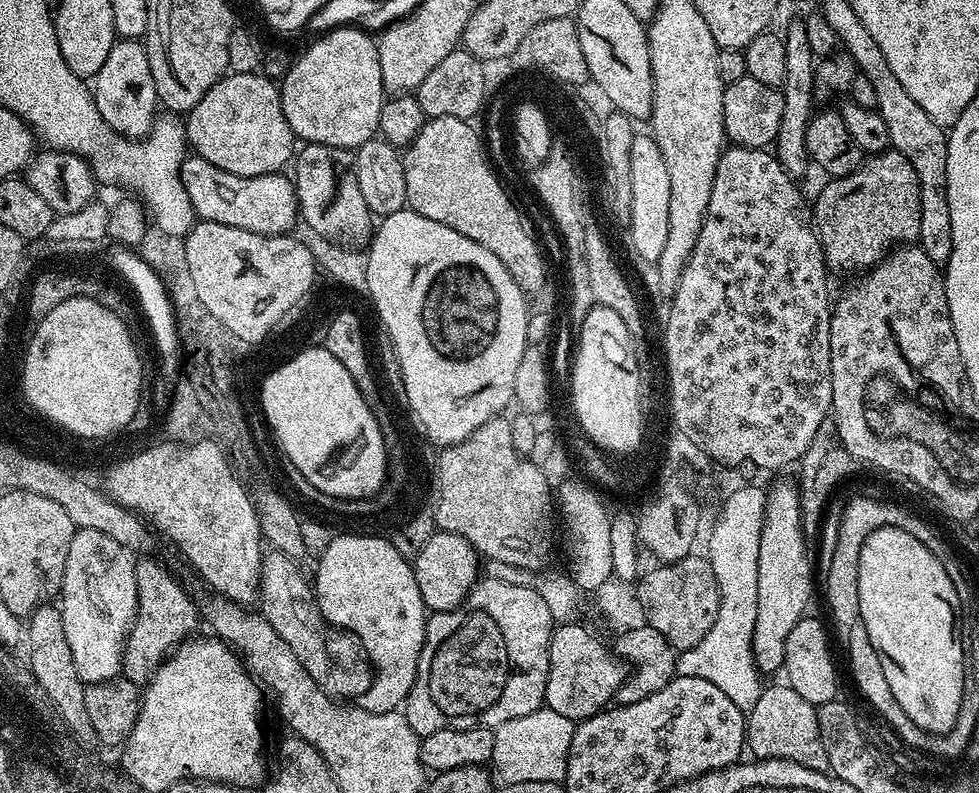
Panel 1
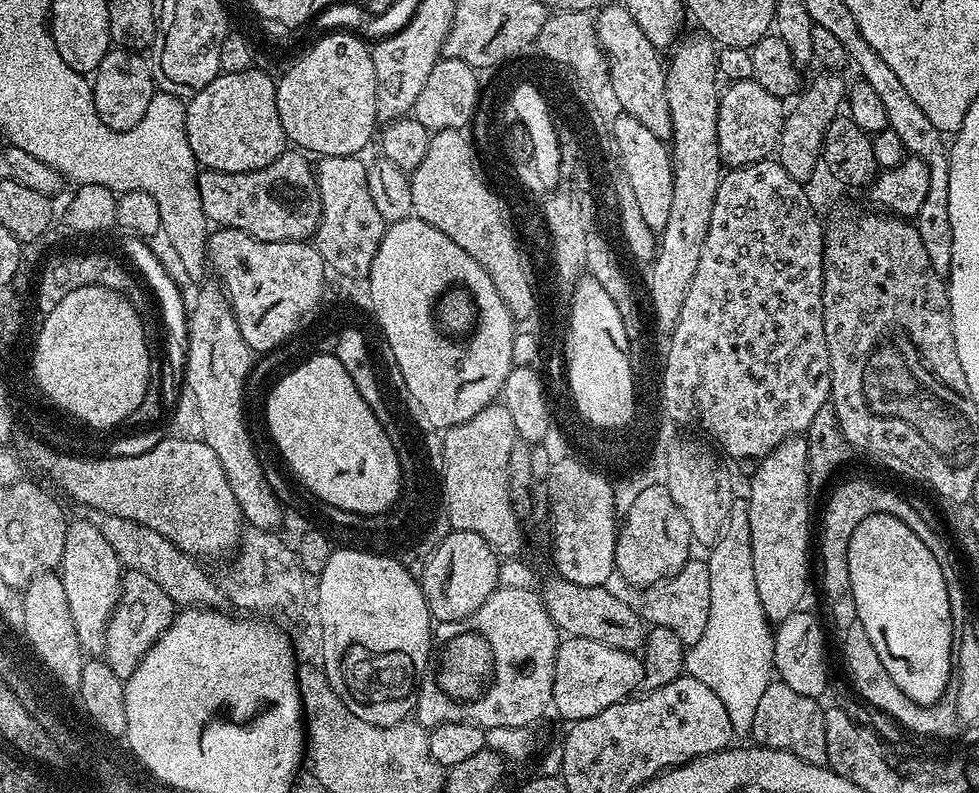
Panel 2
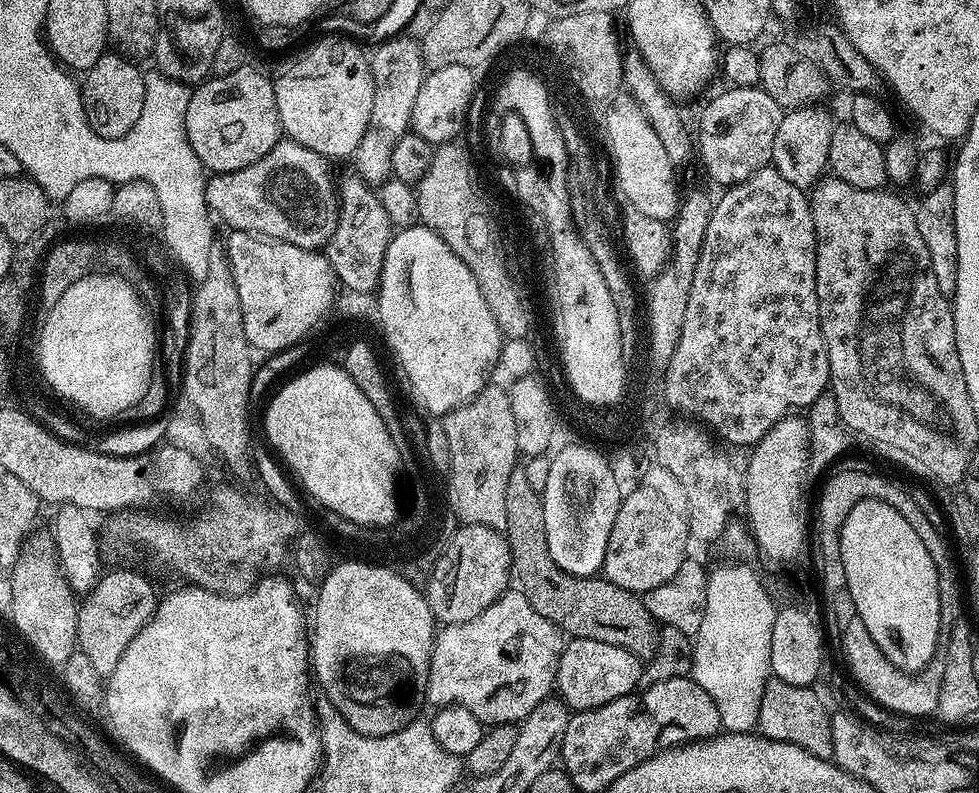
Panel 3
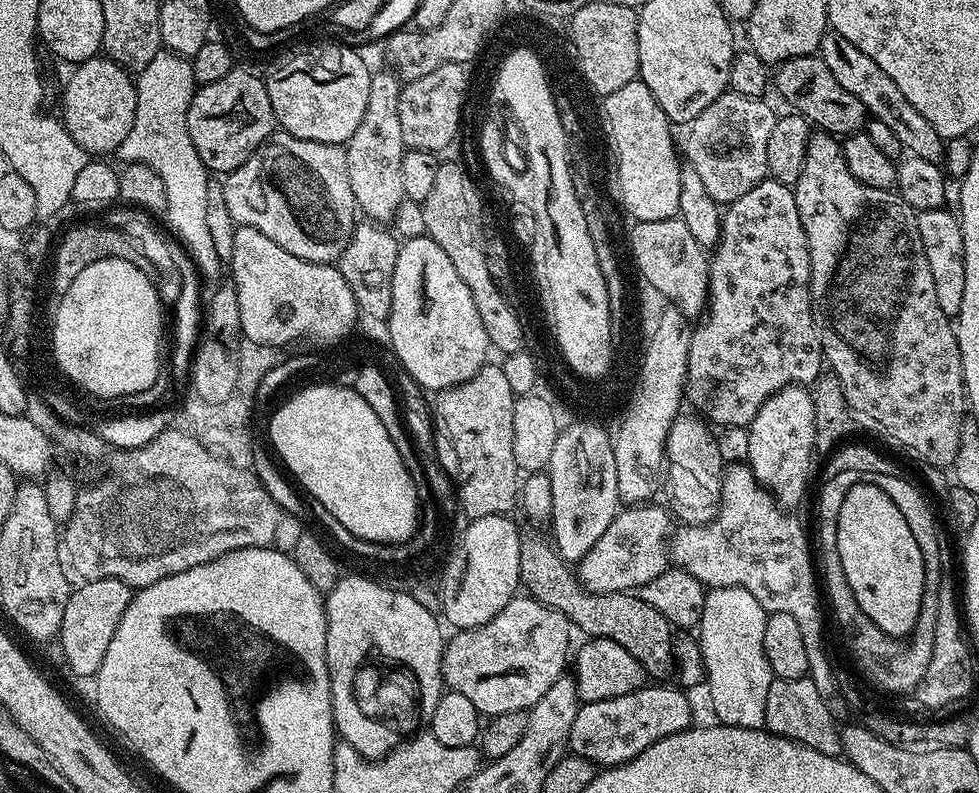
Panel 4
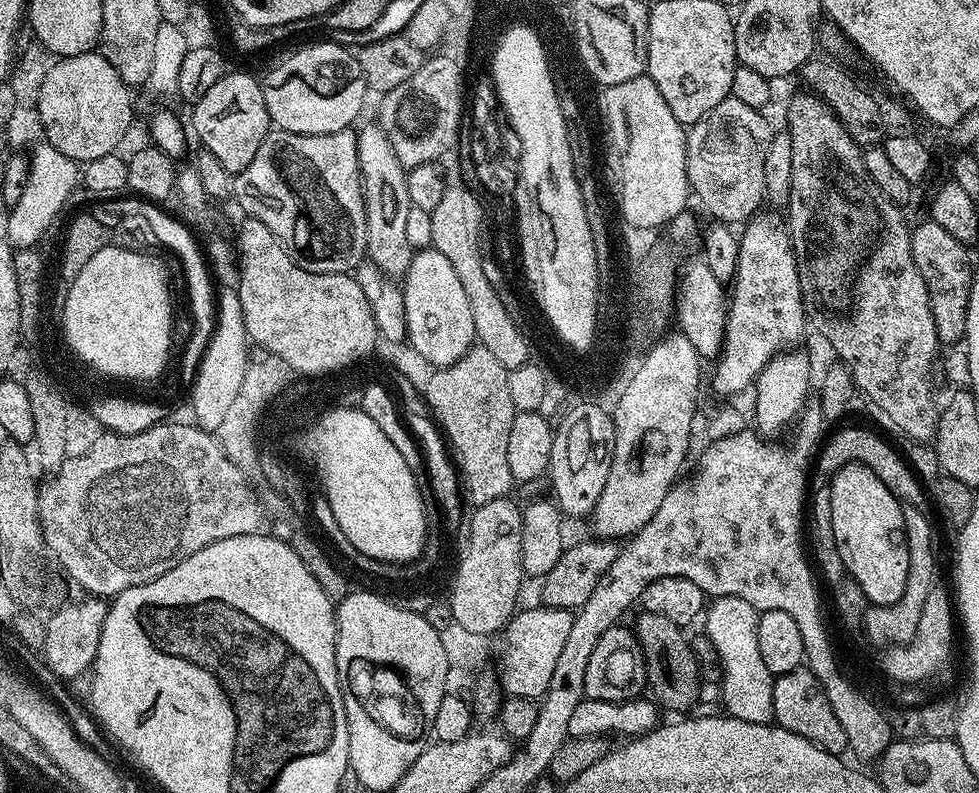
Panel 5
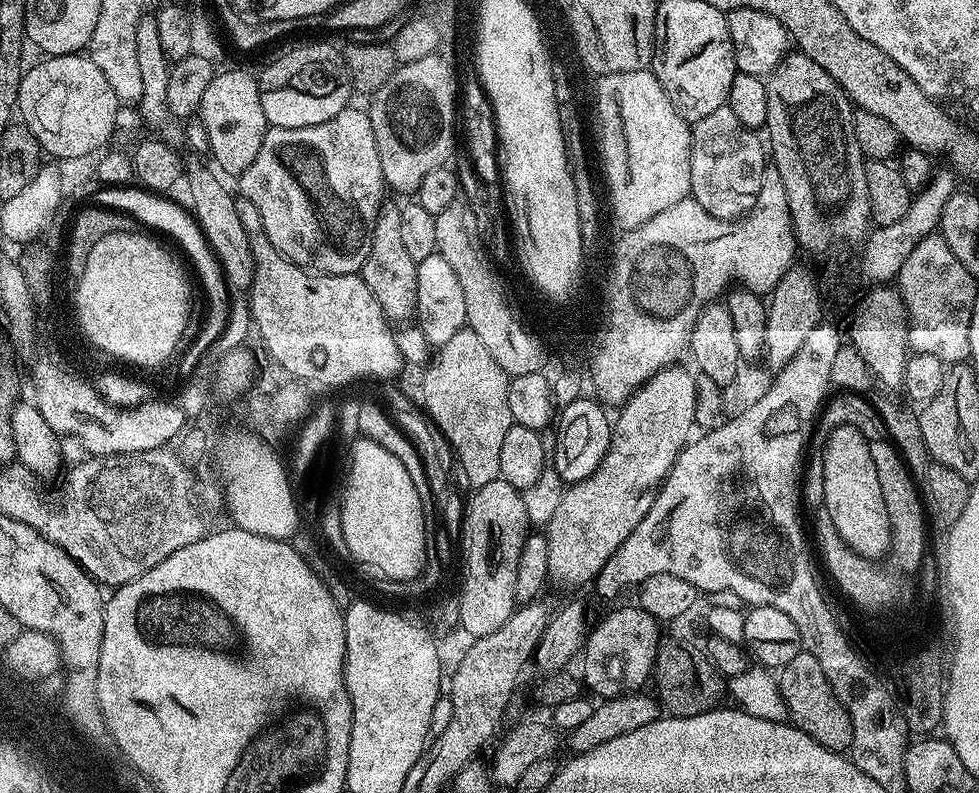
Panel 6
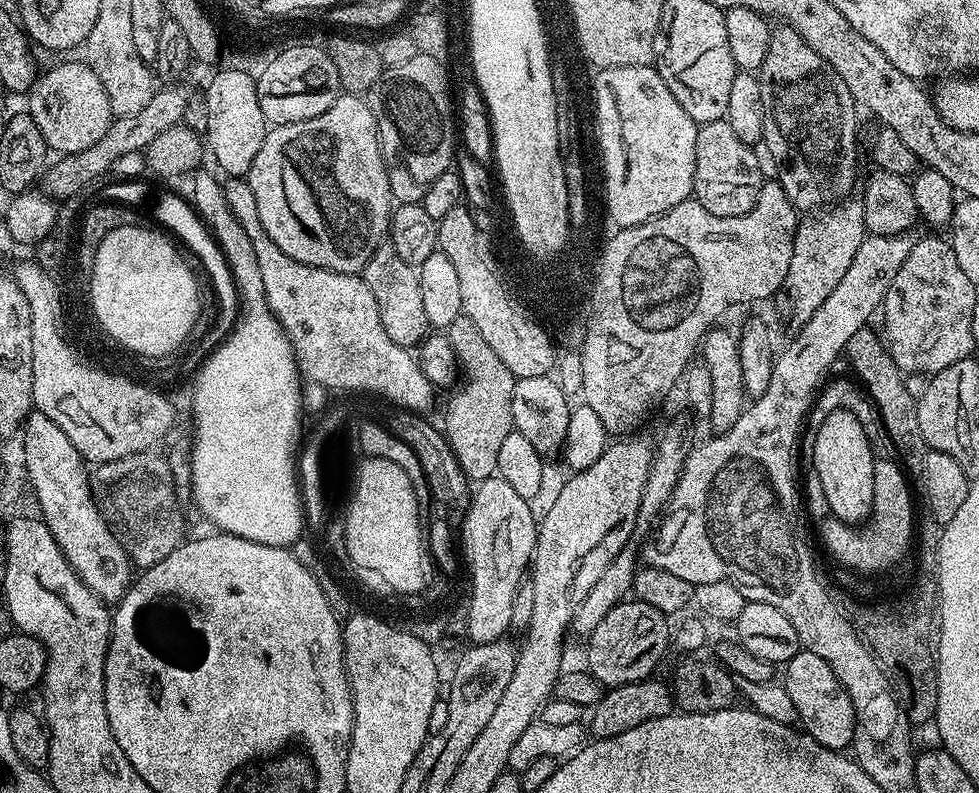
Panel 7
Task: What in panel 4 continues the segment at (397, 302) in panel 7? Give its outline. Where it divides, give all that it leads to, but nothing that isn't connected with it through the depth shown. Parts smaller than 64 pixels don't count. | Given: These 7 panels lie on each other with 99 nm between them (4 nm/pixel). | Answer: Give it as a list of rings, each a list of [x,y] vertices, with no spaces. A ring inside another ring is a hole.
[[[373,71],[366,114],[358,122],[358,130],[346,145],[346,166],[350,170],[350,186],[354,190],[357,209],[369,221],[387,225],[395,221],[398,206],[406,199],[402,190],[402,158],[406,151],[402,125],[398,122],[398,102],[402,81],[395,71]]]

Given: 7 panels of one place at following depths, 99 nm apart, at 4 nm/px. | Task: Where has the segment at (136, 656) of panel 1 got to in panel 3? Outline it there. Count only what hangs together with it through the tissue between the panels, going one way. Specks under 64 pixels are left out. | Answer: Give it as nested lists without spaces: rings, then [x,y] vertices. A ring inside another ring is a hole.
[[[120,568],[117,572],[105,571],[92,591],[79,601],[76,624],[76,642],[82,654],[90,658],[90,663],[101,678],[107,678],[118,666],[126,646],[130,644],[140,627],[156,612],[158,595],[152,584],[140,572],[127,572]]]

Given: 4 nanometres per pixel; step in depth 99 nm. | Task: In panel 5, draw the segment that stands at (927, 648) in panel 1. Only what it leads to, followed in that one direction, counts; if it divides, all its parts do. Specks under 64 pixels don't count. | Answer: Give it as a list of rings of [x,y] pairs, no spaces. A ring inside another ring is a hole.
[[[865,464],[842,466],[827,488],[834,542],[849,577],[856,580],[869,605],[896,605],[906,590],[910,567],[903,518],[905,505]]]

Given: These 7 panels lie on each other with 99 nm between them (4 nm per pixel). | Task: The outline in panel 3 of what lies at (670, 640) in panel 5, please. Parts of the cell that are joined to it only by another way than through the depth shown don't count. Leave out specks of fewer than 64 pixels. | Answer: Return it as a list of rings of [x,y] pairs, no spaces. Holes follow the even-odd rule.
[[[517,466],[510,474],[510,482],[506,482],[506,526],[502,529],[508,538],[510,546],[510,562],[512,574],[519,591],[542,614],[542,618],[555,624],[561,633],[572,638],[594,638],[598,642],[610,642],[610,646],[622,646],[622,650],[630,650],[641,662],[648,662],[659,646],[660,631],[656,620],[646,610],[643,599],[635,592],[627,592],[610,581],[593,576],[575,576],[566,573],[555,565],[550,556],[550,549],[546,540],[546,525],[543,522],[543,502],[541,493],[536,492],[526,479],[523,467]]]

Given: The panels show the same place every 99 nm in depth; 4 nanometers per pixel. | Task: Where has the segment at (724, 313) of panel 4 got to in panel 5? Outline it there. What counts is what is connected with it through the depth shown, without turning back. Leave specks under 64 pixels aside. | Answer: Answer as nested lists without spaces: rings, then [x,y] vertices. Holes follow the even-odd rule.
[[[767,210],[761,211],[743,225],[738,239],[738,266],[736,276],[730,285],[730,295],[727,297],[727,316],[725,318],[725,338],[723,348],[714,360],[716,369],[712,372],[712,388],[720,396],[731,398],[740,390],[751,388],[756,383],[760,371],[766,367],[775,356],[791,349],[795,340],[804,336],[806,328],[806,313],[804,299],[800,293],[800,279],[796,255],[792,249],[792,239],[788,236],[785,221],[771,216]]]

